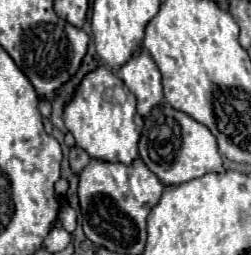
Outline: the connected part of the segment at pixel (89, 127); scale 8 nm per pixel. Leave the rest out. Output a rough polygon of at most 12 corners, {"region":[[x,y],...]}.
{"region":[[106,65],[82,77],[62,119],[90,157],[130,163],[142,117]]}

